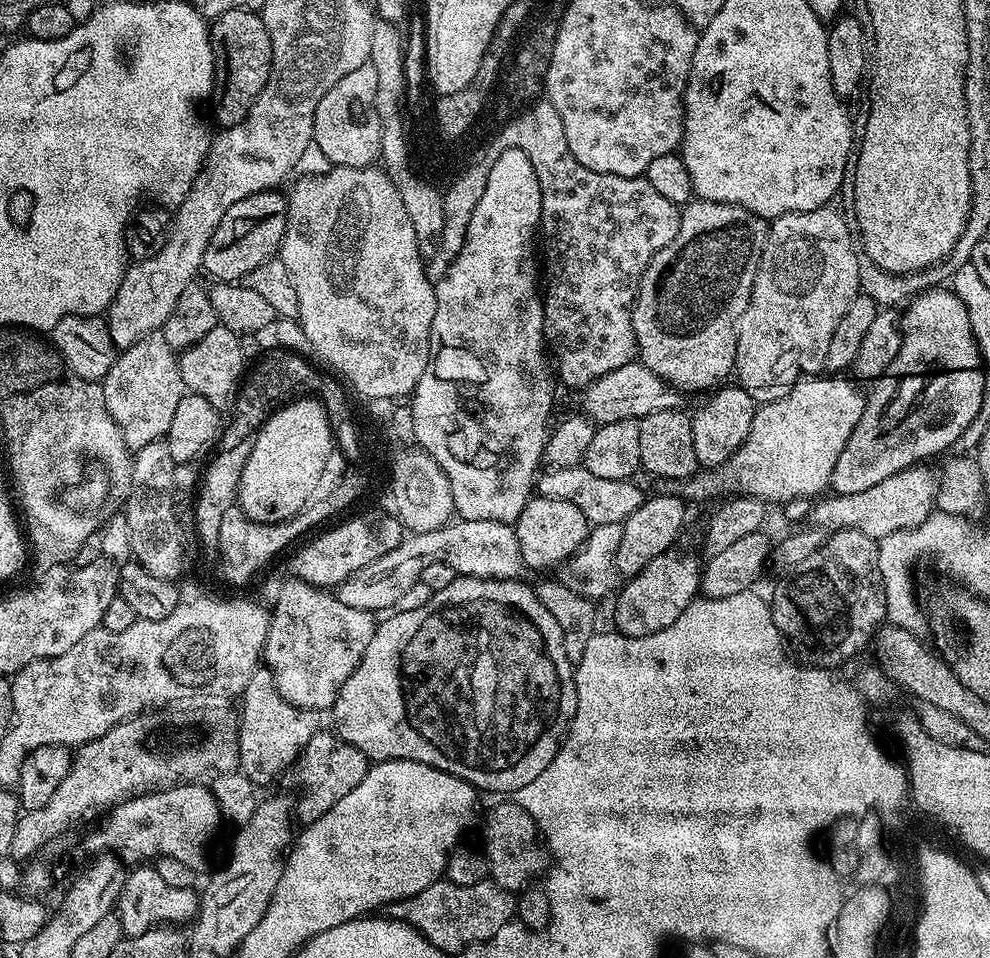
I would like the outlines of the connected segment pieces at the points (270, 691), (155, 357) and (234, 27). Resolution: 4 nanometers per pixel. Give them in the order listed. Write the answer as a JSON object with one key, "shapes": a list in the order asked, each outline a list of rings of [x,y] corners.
{"shapes":[[[[267,666],[257,667],[250,682],[246,682],[242,703],[244,705],[239,705],[238,708],[240,717],[239,771],[257,786],[272,784],[288,767],[291,769],[299,761],[306,742],[310,742],[310,738],[314,738],[314,734],[321,731],[322,724],[316,717],[319,715],[311,708],[295,708],[290,702],[286,702],[286,698],[278,694],[274,674]]],[[[163,331],[138,338],[138,342],[123,349],[102,383],[106,410],[110,410],[132,454],[142,450],[142,446],[150,446],[150,442],[167,437],[170,421],[178,411],[178,402],[186,395],[177,349],[169,346]]],[[[247,8],[223,12],[211,25],[210,32],[218,41],[218,52],[222,57],[222,84],[224,80],[225,88],[220,96],[220,104],[228,112],[221,114],[221,125],[240,124],[270,78],[272,69],[270,34],[264,25],[263,15],[259,11]]]]}

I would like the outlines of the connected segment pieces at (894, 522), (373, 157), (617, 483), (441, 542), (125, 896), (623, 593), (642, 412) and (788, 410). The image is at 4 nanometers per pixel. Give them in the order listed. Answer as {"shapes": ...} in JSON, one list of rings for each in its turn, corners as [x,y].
{"shapes":[[[[928,466],[907,468],[898,474],[890,474],[878,486],[869,486],[858,494],[825,495],[810,508],[810,520],[817,528],[828,533],[841,532],[843,528],[858,530],[872,540],[879,542],[895,532],[904,532],[908,528],[917,528],[936,508],[938,476]]],[[[372,63],[358,66],[358,70],[350,70],[330,90],[326,90],[326,98],[318,102],[318,110],[312,116],[312,138],[328,159],[329,165],[338,168],[366,168],[380,160],[380,119],[376,109],[378,98],[378,73]]],[[[582,466],[575,468],[549,467],[539,473],[534,488],[539,495],[546,498],[574,502],[574,506],[578,506],[578,510],[582,510],[582,514],[588,519],[589,525],[595,526],[598,524],[623,524],[626,518],[630,518],[630,514],[634,514],[634,510],[638,510],[638,506],[642,506],[646,492],[643,492],[636,483],[635,479],[598,478]]],[[[457,519],[438,529],[405,535],[404,541],[394,546],[390,554],[382,554],[382,558],[370,562],[370,566],[354,570],[350,578],[336,585],[334,592],[342,602],[346,602],[346,606],[354,606],[356,610],[366,610],[373,614],[384,614],[406,590],[420,582],[422,569],[434,562],[446,562],[446,566],[454,566],[457,576],[487,580],[519,580],[525,575],[523,572],[526,572],[513,525]]],[[[136,866],[124,877],[124,889],[120,891],[118,915],[125,936],[146,934],[161,926],[184,926],[195,921],[200,911],[200,896],[195,887],[170,886],[158,875],[154,866]]],[[[677,550],[663,552],[658,558],[654,558],[646,565],[638,575],[631,577],[615,595],[616,597],[616,629],[626,637],[646,637],[649,634],[656,634],[670,626],[686,610],[686,606],[699,595],[700,577],[702,566],[700,562]]],[[[633,362],[618,366],[618,370],[610,370],[610,374],[602,374],[602,378],[583,389],[582,412],[597,426],[623,420],[641,420],[646,414],[654,414],[654,410],[680,408],[682,402],[679,395],[681,396],[681,393],[667,380],[654,374],[654,370],[639,362]]],[[[832,374],[805,376],[793,386],[790,394],[769,404],[759,405],[754,414],[754,426],[750,426],[750,434],[743,446],[721,468],[704,470],[691,477],[683,485],[683,495],[691,501],[739,494],[756,496],[765,502],[773,500],[777,506],[783,506],[789,500],[819,497],[831,485],[834,462],[838,462],[838,454],[842,454],[842,446],[846,446],[854,426],[858,426],[866,399],[863,391],[860,393],[850,381],[840,379],[844,378]]]]}

